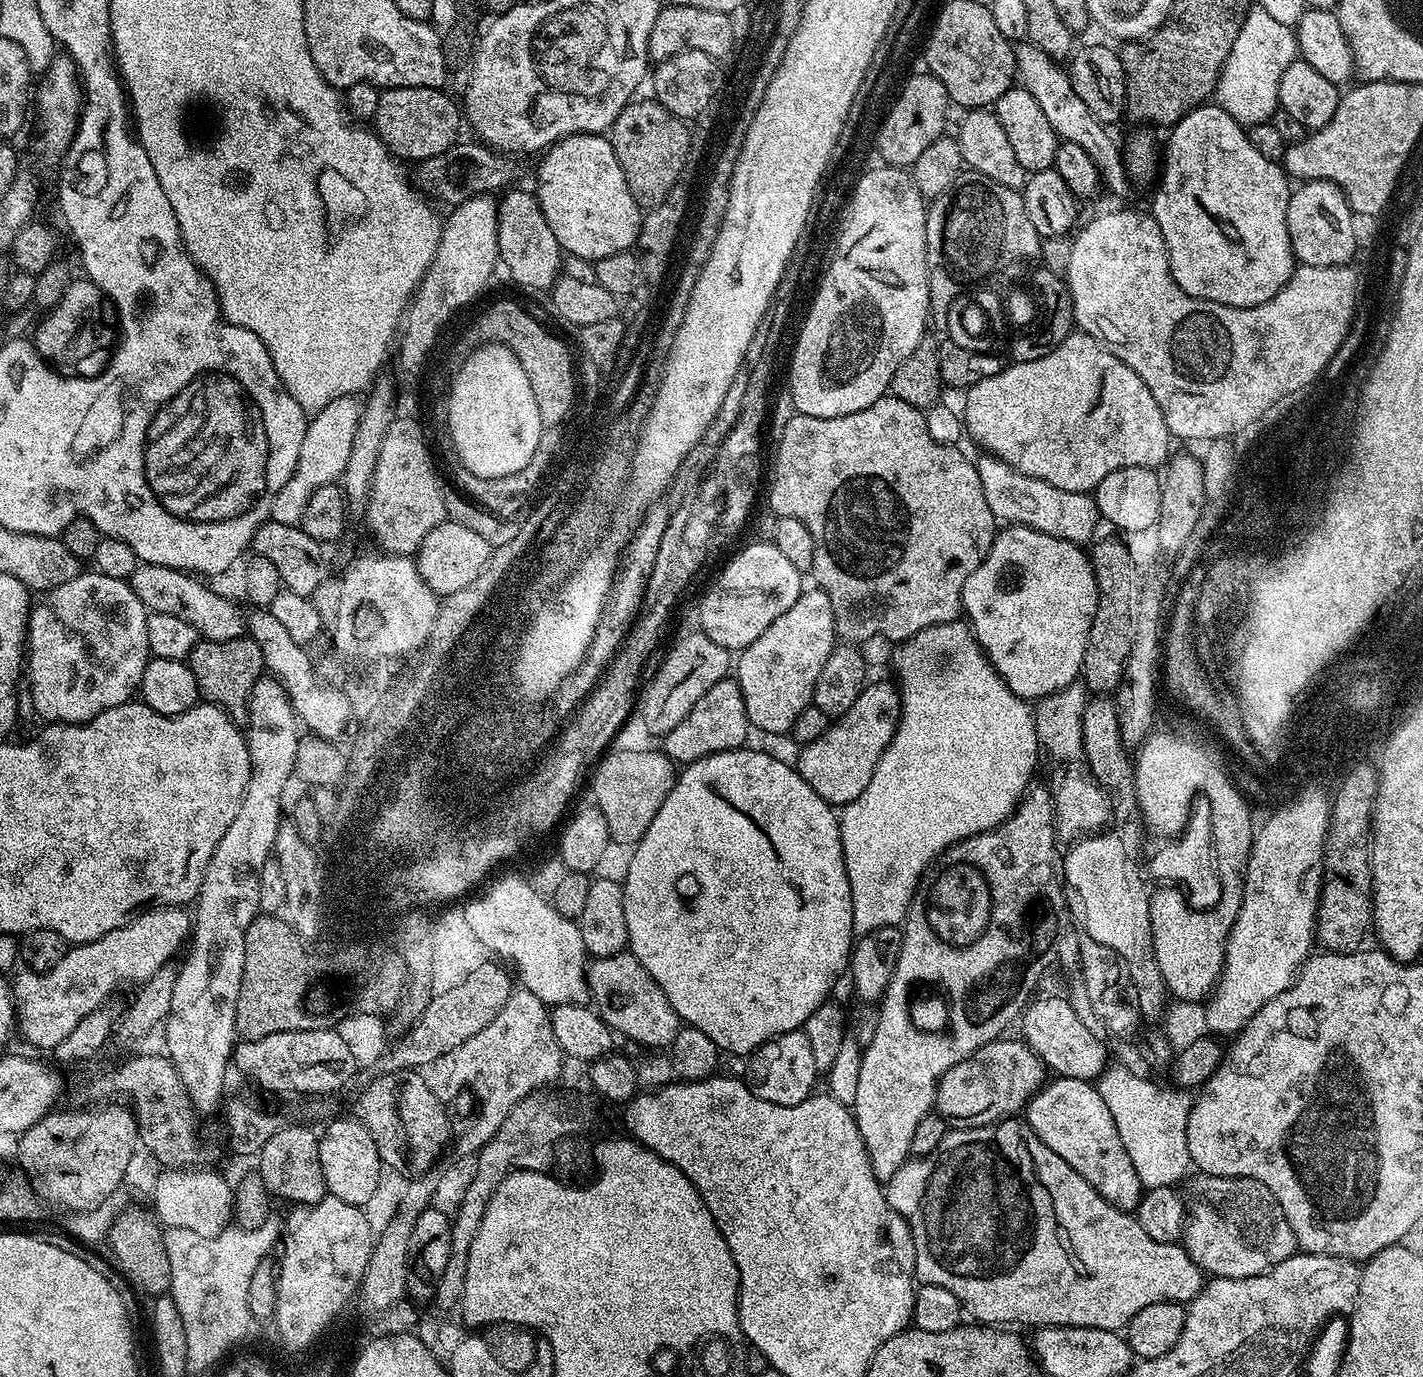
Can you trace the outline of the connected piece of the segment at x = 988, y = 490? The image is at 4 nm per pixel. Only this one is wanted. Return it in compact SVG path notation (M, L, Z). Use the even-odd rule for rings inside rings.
M987 454L980 456L974 463L978 470L979 482L982 483L986 504L997 521L1004 524L1026 525L1027 528L1049 534L1050 537L1081 546L1087 545L1097 535L1096 502L1089 493L1060 490L1048 482L1030 478L1029 475L1014 470L996 456Z

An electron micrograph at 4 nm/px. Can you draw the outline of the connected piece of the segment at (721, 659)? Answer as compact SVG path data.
M693 630L689 636L684 636L664 656L660 669L652 676L648 685L643 685L638 696L638 714L648 732L653 732L657 738L667 736L690 710L714 686L718 681L725 679L730 672L730 660L728 664L729 649L718 646L714 638L710 638L705 632Z

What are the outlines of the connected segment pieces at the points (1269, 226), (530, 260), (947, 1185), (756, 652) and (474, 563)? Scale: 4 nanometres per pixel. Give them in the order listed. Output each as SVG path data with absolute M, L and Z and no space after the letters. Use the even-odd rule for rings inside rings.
M1205 102L1192 112L1188 112L1179 122L1171 125L1168 136L1168 145L1162 148L1162 167L1158 172L1158 183L1155 185L1156 193L1152 196L1150 211L1153 218L1158 222L1158 230L1162 230L1162 238L1166 238L1166 250L1168 261L1174 282L1186 294L1194 298L1202 298L1210 302L1228 304L1232 308L1253 308L1259 304L1267 305L1275 301L1276 295L1286 286L1291 278L1298 261L1292 254L1290 246L1290 234L1286 230L1286 210L1288 209L1288 197L1290 195L1290 177L1283 167L1275 160L1262 158L1254 146L1250 146L1250 138L1247 131L1226 110L1222 110L1215 102Z
M511 188L503 193L504 197L499 197L496 206L499 263L508 267L514 283L521 284L524 288L551 289L562 272L560 243L558 238L554 238L554 230L550 230L550 222L546 222L546 214L542 214L542 206L535 195L531 191Z
M1005 1118L994 1124L983 1124L981 1128L952 1128L932 1153L910 1158L895 1174L886 1181L888 1205L894 1209L908 1224L914 1238L916 1251L916 1279L920 1284L946 1286L950 1294L960 1299L961 1309L968 1312L973 1321L985 1326L1020 1326L1016 1324L1032 1324L1031 1326L1047 1326L1049 1328L1097 1328L1120 1332L1127 1329L1130 1318L1138 1314L1146 1306L1154 1306L1154 1302L1174 1302L1187 1305L1188 1301L1200 1293L1206 1283L1205 1273L1201 1267L1188 1256L1187 1250L1179 1243L1156 1242L1142 1230L1135 1215L1118 1210L1106 1198L1099 1196L1046 1142L1034 1134L1034 1130L1020 1118Z
M812 586L810 590L801 591L798 602L774 618L766 630L750 646L746 646L739 653L740 661L734 664L734 679L740 683L742 698L746 702L749 725L764 731L791 733L795 723L804 711L813 703L816 679L825 666L832 649L838 644L834 610L830 606L830 598L821 588Z
M445 519L444 523L434 526L426 534L414 553L414 561L418 574L424 580L424 585L437 598L441 598L468 585L469 581L477 577L478 573L489 565L489 560L493 555L493 545L488 544L486 538L474 534L474 530L466 530L466 526Z

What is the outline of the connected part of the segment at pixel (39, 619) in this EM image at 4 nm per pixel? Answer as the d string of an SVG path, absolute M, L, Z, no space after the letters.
M84 570L43 598L45 600L41 604L39 601L31 609L26 637L26 682L28 678L33 710L52 724L71 726L87 724L98 714L129 703L137 695L150 659L146 642L149 610L139 600L129 581L110 578L95 570Z

